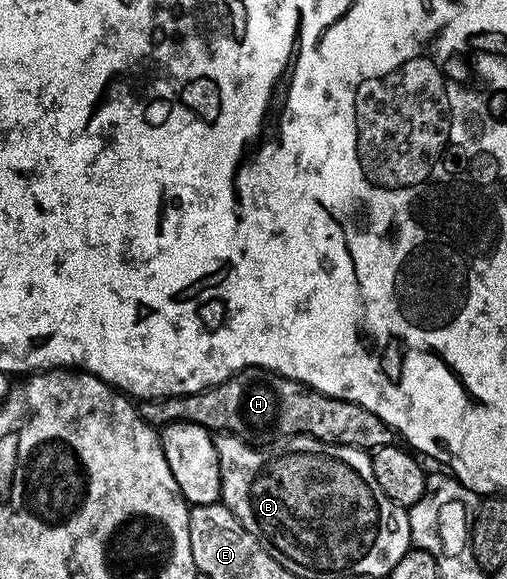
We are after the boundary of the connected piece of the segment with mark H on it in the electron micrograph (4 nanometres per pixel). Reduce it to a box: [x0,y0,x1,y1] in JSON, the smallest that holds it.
[137,368,396,450]

